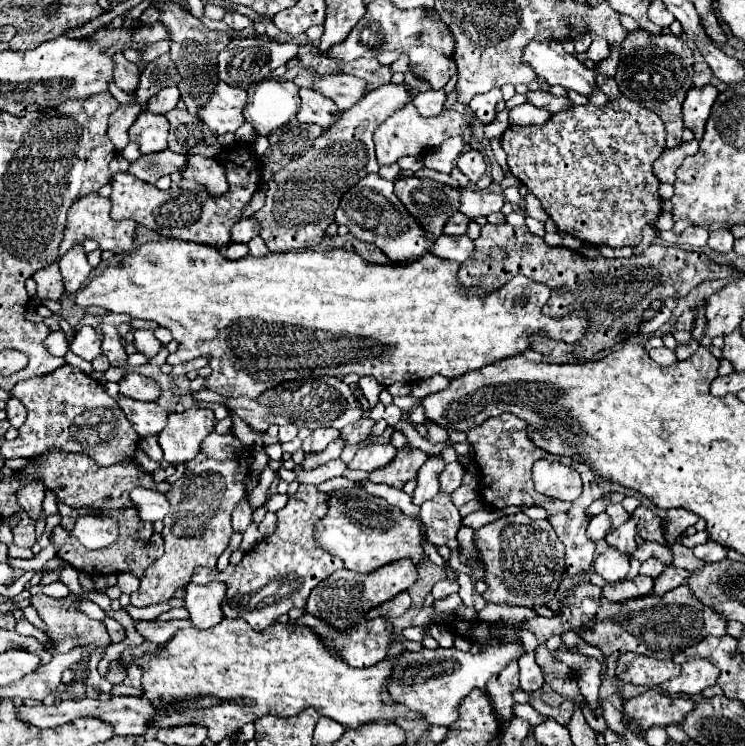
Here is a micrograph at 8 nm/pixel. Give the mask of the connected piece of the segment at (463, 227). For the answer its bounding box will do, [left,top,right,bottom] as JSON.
[443,213,469,235]

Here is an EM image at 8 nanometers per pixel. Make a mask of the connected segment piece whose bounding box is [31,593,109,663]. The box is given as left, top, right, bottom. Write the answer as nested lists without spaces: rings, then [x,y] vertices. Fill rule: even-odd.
[[[33,595],[31,597],[31,605],[35,605],[39,617],[45,621],[47,625],[47,635],[51,637],[51,645],[47,647],[49,653],[57,655],[57,653],[67,653],[71,651],[75,645],[85,645],[85,657],[81,659],[81,663],[87,663],[89,661],[89,653],[99,647],[99,645],[107,645],[109,643],[109,633],[105,629],[105,623],[103,621],[93,621],[89,619],[81,609],[79,609],[79,603],[81,603],[81,595],[67,595],[63,599],[53,599],[53,597],[47,597],[47,595]]]

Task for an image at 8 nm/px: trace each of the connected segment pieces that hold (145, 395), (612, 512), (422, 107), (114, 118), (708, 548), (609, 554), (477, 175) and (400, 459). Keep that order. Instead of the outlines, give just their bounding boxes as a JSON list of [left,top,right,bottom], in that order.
[[119,373,161,401],[605,503,629,531],[413,89,445,117],[109,105,141,151],[693,539,727,563],[593,549,629,583],[457,149,485,183],[369,447,429,489]]

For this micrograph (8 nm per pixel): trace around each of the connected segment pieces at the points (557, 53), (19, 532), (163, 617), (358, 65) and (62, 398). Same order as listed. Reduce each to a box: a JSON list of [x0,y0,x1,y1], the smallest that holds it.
[[523,43,599,97],[13,515,37,547],[155,607,189,622],[343,59,391,89],[1,365,141,467]]

